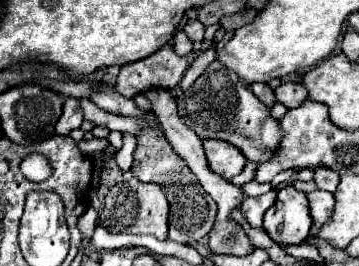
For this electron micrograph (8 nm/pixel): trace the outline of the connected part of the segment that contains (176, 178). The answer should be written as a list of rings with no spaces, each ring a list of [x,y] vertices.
[[[143,132],[141,136],[137,136],[137,140],[139,140],[139,146],[135,150],[135,162],[133,162],[135,178],[143,182],[155,182],[161,186],[169,186],[169,188],[163,188],[171,204],[169,238],[181,244],[189,244],[189,246],[199,244],[213,228],[213,222],[217,216],[217,204],[207,196],[201,184],[197,184],[197,178],[189,170],[185,160],[181,160],[173,152],[171,144],[163,136],[149,136],[149,132]]]

